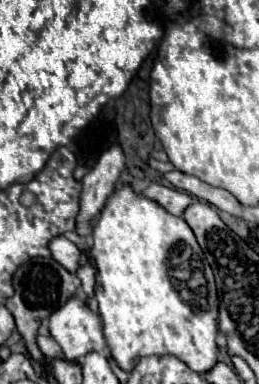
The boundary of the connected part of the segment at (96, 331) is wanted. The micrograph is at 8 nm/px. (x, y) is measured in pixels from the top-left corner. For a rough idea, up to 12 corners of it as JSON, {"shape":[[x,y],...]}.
{"shape":[[74,294],[50,316],[70,360],[106,350],[102,318]]}

